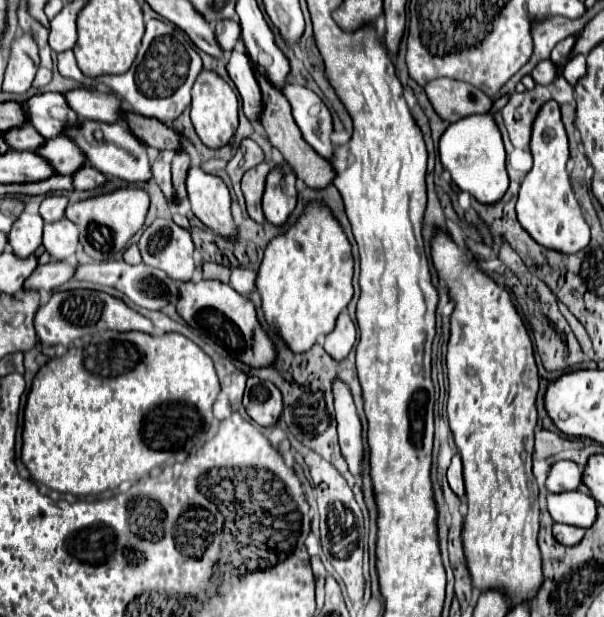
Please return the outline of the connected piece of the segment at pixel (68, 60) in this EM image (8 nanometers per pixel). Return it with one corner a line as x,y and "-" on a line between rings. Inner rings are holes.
158,18
146,22
146,32
142,38
140,52
136,56
136,62
132,68
122,76
106,76
106,80
84,80
84,74
80,72
73,50
67,50
58,54
58,70
66,78
74,78
86,86
104,82
110,86
122,100
128,102
138,114
158,118
160,122
170,124
174,118
182,114
182,110
190,104
190,90
192,84
202,70
202,58
198,56
196,48
188,40
188,36
176,28
170,22
162,22
-
160,38
160,44
158,44

